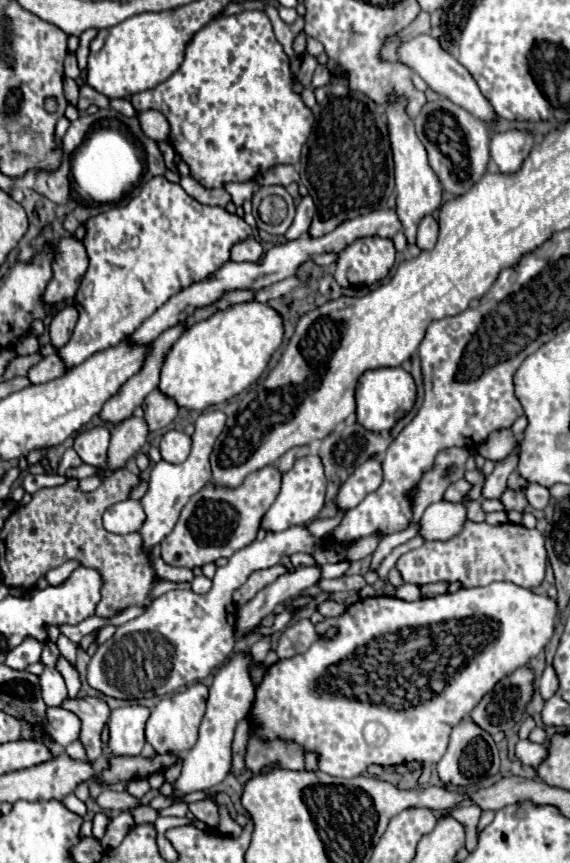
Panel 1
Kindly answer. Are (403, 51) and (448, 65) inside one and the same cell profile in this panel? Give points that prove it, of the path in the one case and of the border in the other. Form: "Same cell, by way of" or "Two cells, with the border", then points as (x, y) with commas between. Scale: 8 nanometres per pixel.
Same cell, by way of (426, 60)

